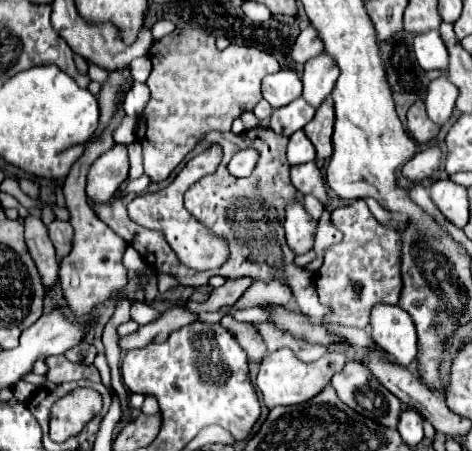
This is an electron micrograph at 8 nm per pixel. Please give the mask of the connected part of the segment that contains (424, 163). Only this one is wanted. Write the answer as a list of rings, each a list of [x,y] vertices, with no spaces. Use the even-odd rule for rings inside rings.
[[[430,146],[422,152],[416,152],[414,158],[410,162],[404,164],[402,168],[402,174],[412,180],[412,182],[420,182],[424,178],[428,178],[440,164],[440,158],[442,158],[442,152],[438,146]]]

